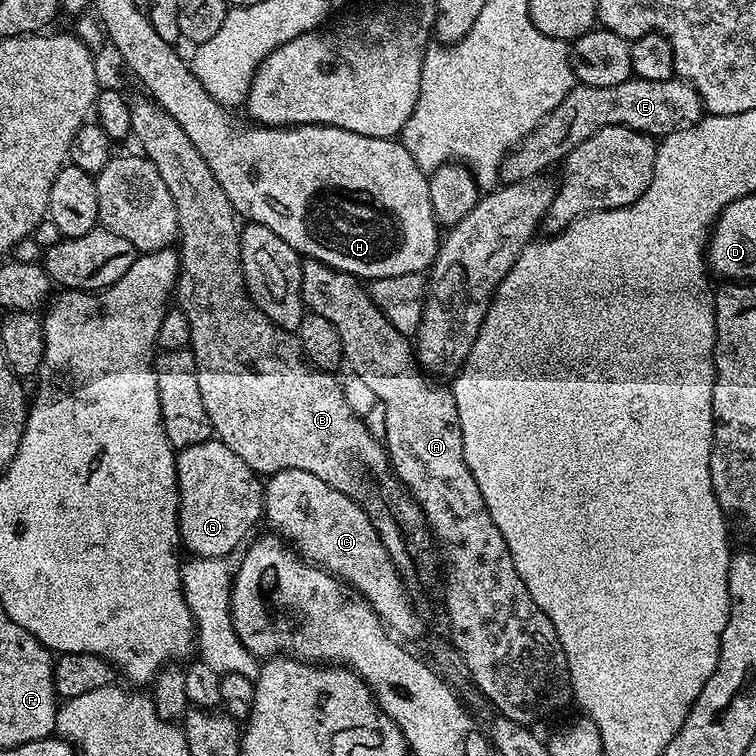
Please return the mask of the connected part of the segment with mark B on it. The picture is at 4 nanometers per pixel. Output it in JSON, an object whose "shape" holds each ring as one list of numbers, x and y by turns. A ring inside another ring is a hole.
{"shape":[[151,98,143,99,131,101,131,139,140,143,139,151,147,156,148,161,158,170,158,174,162,174,162,182,166,182,166,190,170,190,170,198,174,198,174,210,178,210,180,274,176,278,174,300,186,314,186,322,190,322,190,347,196,363,198,391,202,394,202,406,206,406,206,414,212,423,213,433,223,444,230,446,230,450,234,450,234,454,238,454,238,458,242,458,242,462,246,462,246,466,250,466,252,471,257,474,271,474,282,470,306,470,306,474,314,474,316,477,322,478,322,482,326,482,326,486,349,494,356,494,356,491,363,486,367,476,384,476,387,472,389,475,388,453,381,437,377,433,375,436,360,421,360,416,352,409,352,404,348,401,343,386,335,380,337,377,331,372,324,372,320,368,312,367,304,358,304,352,300,348,299,335,290,333,285,328,280,328,274,322,270,322,270,318,266,318,266,314,262,314,262,310,258,310,258,306,248,296,248,288,244,284,244,271,240,261,241,225,238,223,238,217,232,208,230,198,226,198,226,190,222,190,222,186,218,186,218,178,214,178,210,166,206,166,206,158,202,158,202,154,198,154,194,142,190,142,190,137,187,136,186,130,182,130,182,126,178,126,178,122,174,122,174,118,165,108,161,108]]}

